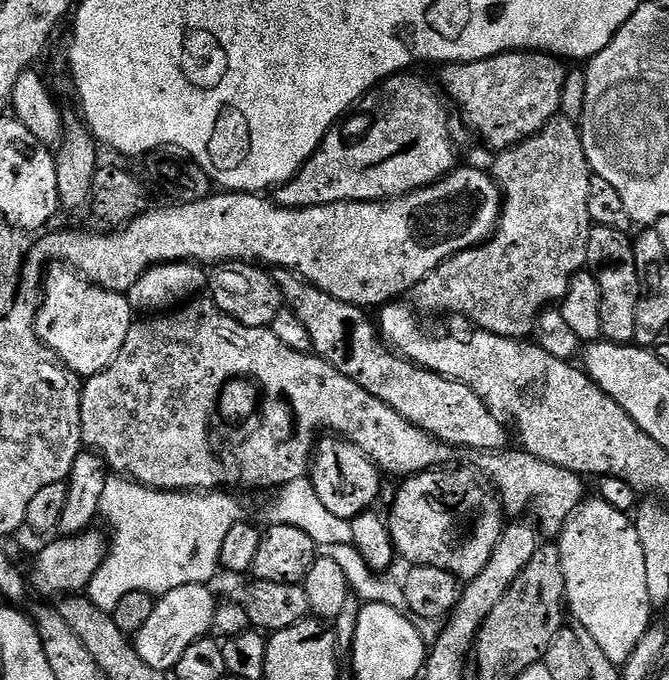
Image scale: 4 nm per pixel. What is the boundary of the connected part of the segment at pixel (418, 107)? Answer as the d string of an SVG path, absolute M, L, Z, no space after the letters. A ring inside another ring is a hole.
M397 74L383 85L388 96L377 102L376 121L361 140L344 140L340 130L330 130L315 154L300 167L299 174L275 189L275 203L282 208L313 208L323 204L394 200L420 188L429 188L453 171L458 161L456 144L452 141L452 120L448 117L449 101L442 98L441 89L435 83L428 84L426 77L408 75L412 74Z

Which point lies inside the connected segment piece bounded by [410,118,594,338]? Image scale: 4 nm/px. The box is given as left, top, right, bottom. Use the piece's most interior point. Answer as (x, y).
(525, 267)

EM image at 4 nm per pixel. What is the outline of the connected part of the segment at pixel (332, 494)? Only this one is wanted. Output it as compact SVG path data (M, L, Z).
M335 434L319 441L314 449L310 465L310 479L318 499L325 504L330 514L343 520L354 519L358 514L369 511L372 504L380 496L380 479L382 473L372 459L351 440L343 439Z

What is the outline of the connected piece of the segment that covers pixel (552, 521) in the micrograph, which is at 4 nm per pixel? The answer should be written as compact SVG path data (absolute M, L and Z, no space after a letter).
M504 450L481 455L480 464L478 463L479 471L486 477L487 483L498 490L504 511L509 517L523 517L520 515L532 503L540 504L539 531L543 535L545 532L548 538L559 537L565 524L571 521L585 503L585 481L576 472L566 470L562 466L554 466L550 462L542 462L542 458L534 458L534 454L523 450L512 451Z

